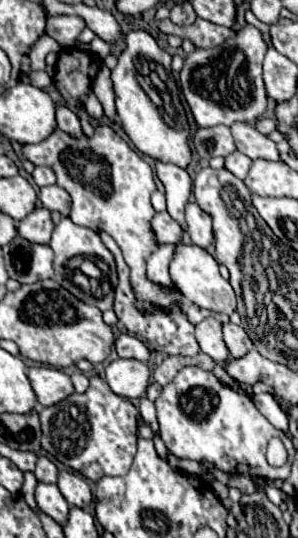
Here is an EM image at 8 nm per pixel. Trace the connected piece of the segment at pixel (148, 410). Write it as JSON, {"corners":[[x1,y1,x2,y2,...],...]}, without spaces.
{"corners":[[142,397,138,409,140,409,142,417,146,419,146,423,150,425,150,429,152,429,154,433,158,433,158,423,156,423,156,409,154,409,154,403,152,403,148,397]]}

